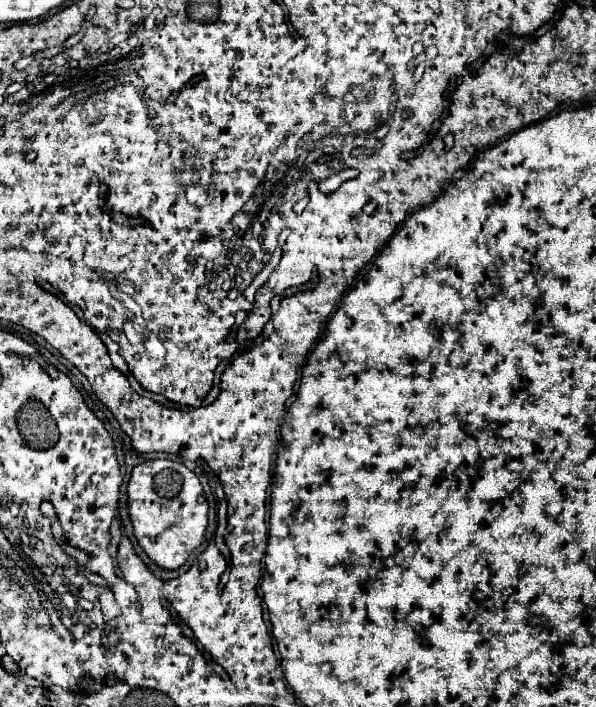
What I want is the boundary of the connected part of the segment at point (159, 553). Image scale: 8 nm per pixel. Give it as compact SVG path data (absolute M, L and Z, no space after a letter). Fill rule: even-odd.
M174 460L138 464L128 480L128 512L134 536L146 556L164 570L178 570L196 550L208 526L208 502L192 470Z

